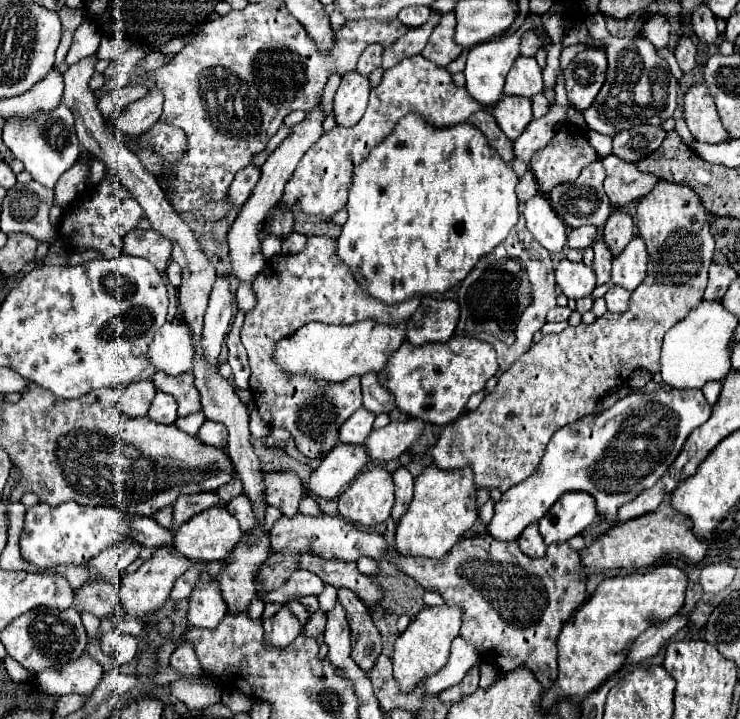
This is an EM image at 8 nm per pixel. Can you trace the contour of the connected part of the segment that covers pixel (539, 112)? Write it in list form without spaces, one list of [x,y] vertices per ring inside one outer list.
[[[542,92],[532,97],[531,102],[534,118],[540,118],[548,112],[549,102]]]

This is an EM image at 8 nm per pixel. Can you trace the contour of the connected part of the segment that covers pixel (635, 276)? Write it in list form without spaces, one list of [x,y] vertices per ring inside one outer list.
[[[634,236],[626,246],[626,252],[612,260],[612,284],[618,284],[630,292],[636,290],[646,276],[646,264],[648,252],[644,240],[640,236]]]

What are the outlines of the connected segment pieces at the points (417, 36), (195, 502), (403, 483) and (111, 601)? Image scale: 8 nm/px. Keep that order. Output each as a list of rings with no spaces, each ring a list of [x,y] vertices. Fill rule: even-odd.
[[[432,12],[428,22],[420,28],[412,28],[408,30],[408,34],[404,34],[398,42],[394,42],[390,48],[386,48],[382,52],[382,70],[388,70],[392,66],[396,66],[400,60],[408,58],[408,56],[416,56],[422,52],[422,48],[426,46],[426,40],[428,36],[432,34],[434,26],[438,24],[440,20],[440,12]]]
[[[202,492],[202,494],[192,494],[192,496],[180,496],[174,502],[174,528],[190,520],[190,516],[196,516],[198,512],[212,508],[218,502],[216,492]]]
[[[402,466],[394,472],[394,492],[396,492],[396,504],[392,508],[392,520],[394,524],[404,516],[404,512],[408,510],[410,502],[412,502],[412,494],[414,494],[414,478],[412,474]]]
[[[86,584],[76,588],[76,606],[96,614],[98,618],[108,618],[120,612],[120,584]]]

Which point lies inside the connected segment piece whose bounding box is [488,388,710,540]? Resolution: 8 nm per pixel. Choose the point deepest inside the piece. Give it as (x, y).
(614, 455)

